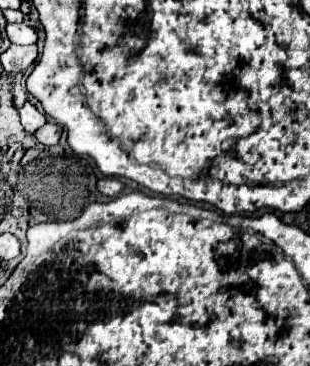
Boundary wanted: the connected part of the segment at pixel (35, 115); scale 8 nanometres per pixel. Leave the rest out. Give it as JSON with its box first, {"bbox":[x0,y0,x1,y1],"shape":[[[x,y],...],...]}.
{"bbox":[20,102,46,134],"shape":[[[26,102],[22,108],[20,108],[20,118],[22,118],[22,126],[26,132],[34,134],[40,126],[46,124],[46,116],[30,102]]]}

